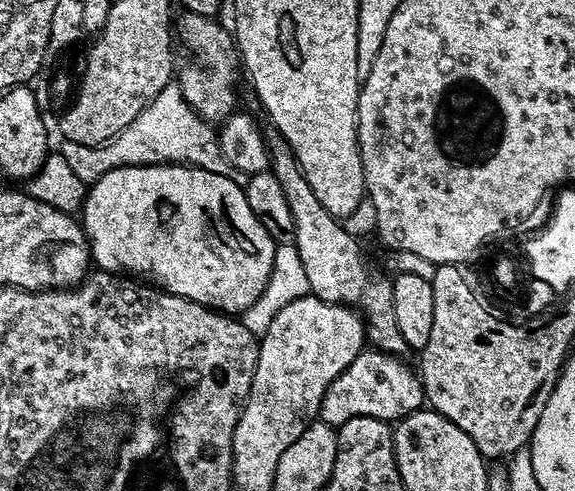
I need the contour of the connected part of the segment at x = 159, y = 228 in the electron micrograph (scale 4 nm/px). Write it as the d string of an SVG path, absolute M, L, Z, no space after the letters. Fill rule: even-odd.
M162 164L160 166L124 166L117 168L111 172L107 172L103 176L99 176L99 180L92 183L88 187L85 204L83 207L83 225L85 227L85 236L89 239L89 252L94 263L97 262L102 271L111 274L120 274L122 276L132 276L137 280L144 280L146 283L152 284L158 288L164 288L169 293L191 300L200 306L207 306L210 310L215 310L230 316L240 315L242 310L251 308L265 288L271 276L271 266L275 260L275 252L278 243L274 242L273 237L267 232L267 228L263 228L263 224L259 224L259 220L255 216L255 212L251 212L251 204L247 204L247 196L244 189L235 184L231 184L231 180L227 180L227 176L219 176L215 172L207 172L203 168L195 168L194 166L182 166L173 164Z

